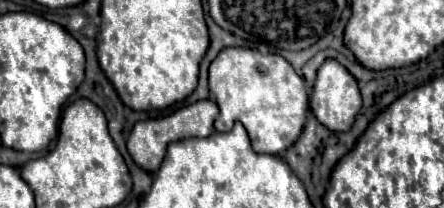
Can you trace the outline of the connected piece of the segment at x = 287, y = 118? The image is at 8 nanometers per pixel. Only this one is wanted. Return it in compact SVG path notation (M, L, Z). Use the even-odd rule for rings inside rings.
M223 48L209 66L209 90L219 108L217 130L229 132L239 120L257 154L281 154L301 134L309 94L305 80L279 54L261 54L251 48Z

